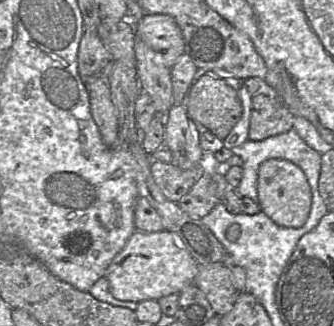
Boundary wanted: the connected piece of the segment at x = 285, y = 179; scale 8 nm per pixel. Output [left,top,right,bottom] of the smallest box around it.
[257,158,312,228]

